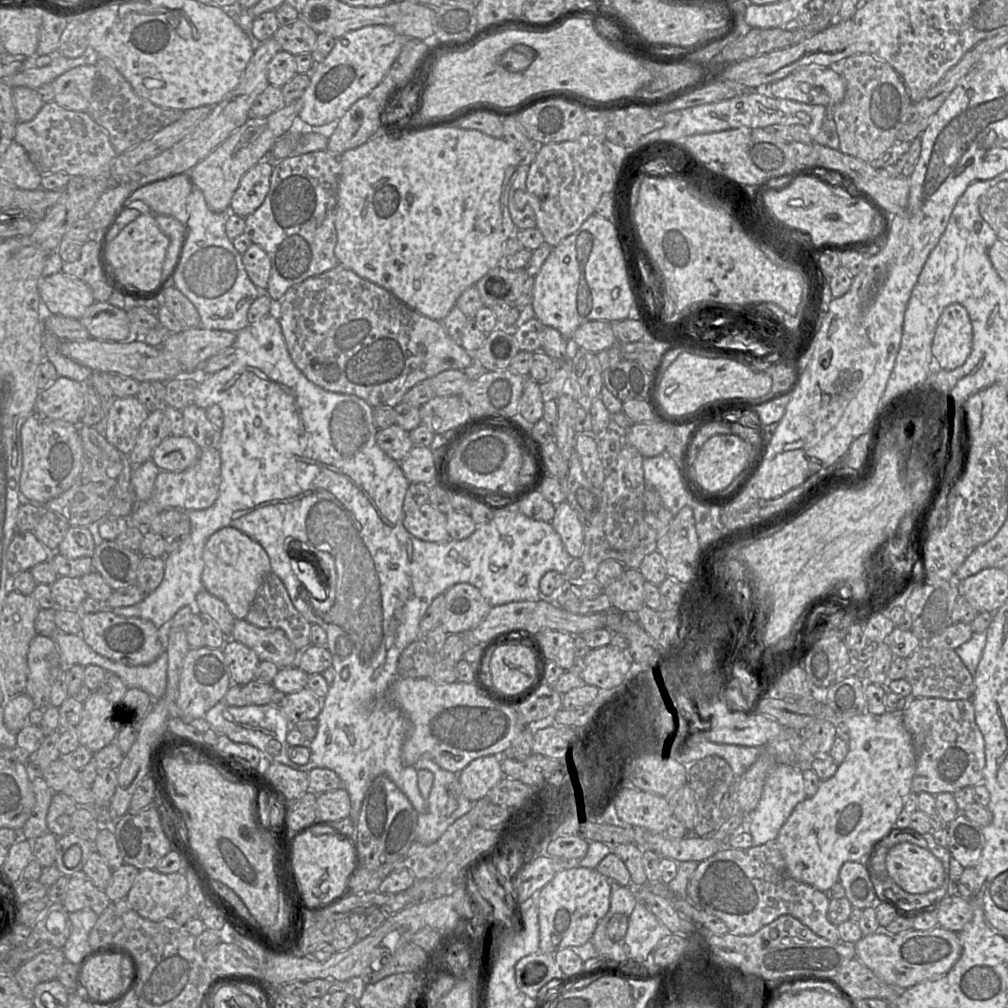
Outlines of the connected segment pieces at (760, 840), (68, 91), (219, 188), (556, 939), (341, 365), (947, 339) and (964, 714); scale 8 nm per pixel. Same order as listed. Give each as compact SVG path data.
M779 764L766 777L761 798L756 809L748 817L746 830L753 838L754 846L775 840L794 807L807 798L802 775L802 767Z
M96 64L72 68L51 83L54 89L54 101L69 110L87 111L96 81Z
M300 98L289 105L283 105L267 117L249 117L241 127L189 171L193 186L202 190L205 201L212 211L229 212L231 198L242 176L253 166L269 158L269 152L279 138L298 127L302 106Z
M577 867L558 872L540 891L539 930L540 950L537 953L555 954L559 950L581 947L591 940L598 922L610 909L610 880L596 869Z
M340 264L290 287L280 301L278 321L297 368L325 390L355 395L373 408L394 408L414 385L445 370L463 370L473 361L473 355L447 334L441 321L414 311L385 288Z
M953 303L938 321L932 342L934 369L954 370L962 366L972 351L973 328L966 308Z
M909 697L908 704L903 711L903 724L906 730L909 732L915 755L915 772L912 778L911 790L918 794L921 792L927 792L932 795L938 795L943 792L949 792L951 794L966 787L975 786L984 779L984 767L985 767L985 741L984 737L975 721L974 704L971 699L944 699L936 697Z

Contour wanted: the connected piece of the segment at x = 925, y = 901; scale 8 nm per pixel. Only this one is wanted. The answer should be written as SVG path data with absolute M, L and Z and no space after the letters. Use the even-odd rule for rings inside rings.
M885 875L884 883L878 887L877 901L883 901L896 909L897 915L901 910L919 909L934 905L940 901L940 892L930 891L921 894L905 892L888 875Z

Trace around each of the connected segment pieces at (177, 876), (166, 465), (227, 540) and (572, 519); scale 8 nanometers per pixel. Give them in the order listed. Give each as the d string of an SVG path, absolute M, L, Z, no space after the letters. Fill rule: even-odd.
M143 869L125 899L141 917L158 922L171 917L187 890L187 879L182 871L162 874L156 869Z
M169 435L155 447L151 460L160 471L183 471L198 459L200 448L187 435Z
M224 527L208 539L204 547L203 561L204 589L221 599L235 619L245 619L264 577L271 572L270 559L266 551L258 542L240 530Z
M566 500L556 505L551 524L566 551L573 558L579 557L584 545L584 530L576 511Z

